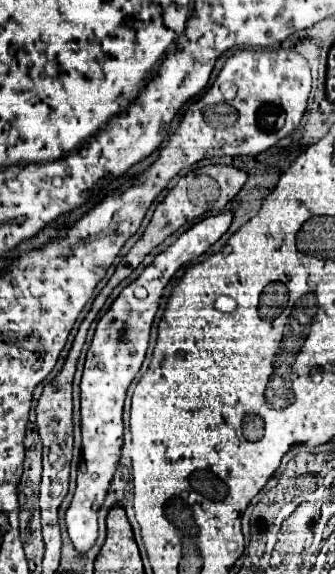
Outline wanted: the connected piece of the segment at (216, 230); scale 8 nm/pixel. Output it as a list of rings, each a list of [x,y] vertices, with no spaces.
[[[221,213],[195,223],[173,245],[161,251],[153,259],[153,263],[147,265],[143,273],[119,293],[119,297],[113,301],[109,311],[97,323],[93,343],[87,351],[87,361],[85,361],[83,379],[81,379],[81,433],[83,433],[83,441],[97,439],[97,445],[83,445],[85,465],[77,475],[77,489],[65,513],[69,539],[75,551],[79,553],[87,553],[97,539],[97,509],[101,507],[107,495],[109,481],[115,473],[115,467],[121,455],[121,445],[123,445],[123,421],[121,421],[123,399],[125,399],[127,387],[131,385],[131,381],[135,379],[135,375],[139,373],[143,365],[143,359],[149,347],[151,325],[159,309],[163,289],[167,287],[167,283],[171,281],[171,277],[177,273],[179,267],[183,267],[187,261],[193,261],[201,253],[205,253],[229,229],[229,225],[231,225],[231,213]]]

